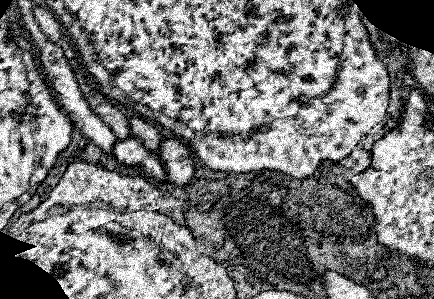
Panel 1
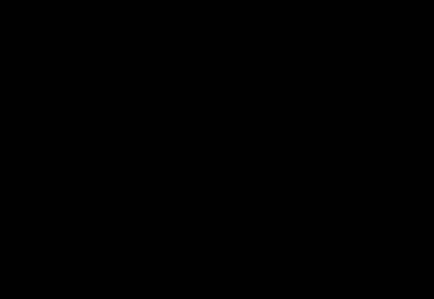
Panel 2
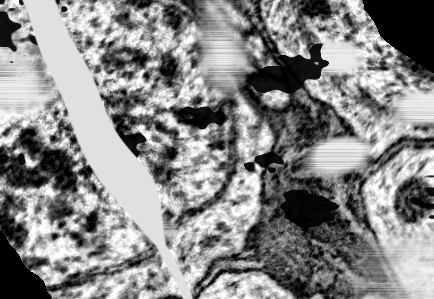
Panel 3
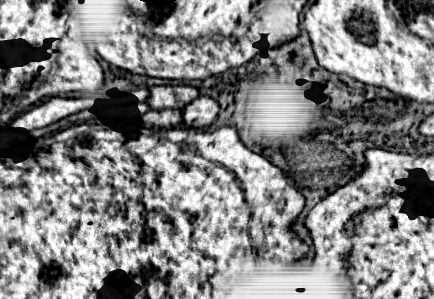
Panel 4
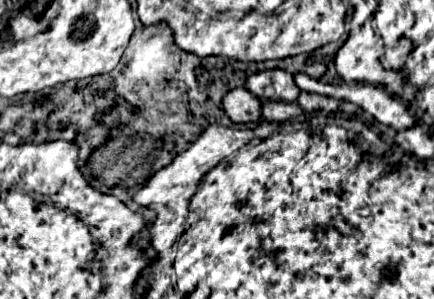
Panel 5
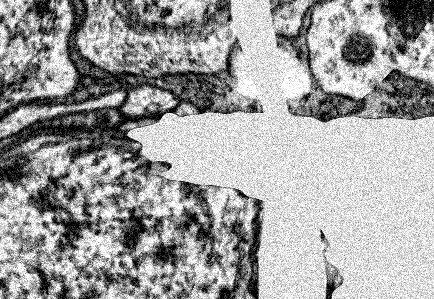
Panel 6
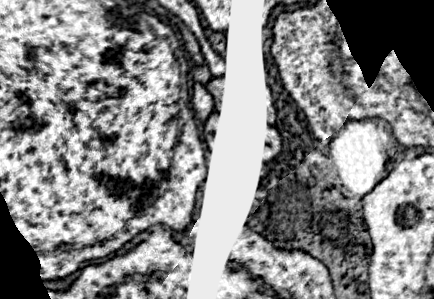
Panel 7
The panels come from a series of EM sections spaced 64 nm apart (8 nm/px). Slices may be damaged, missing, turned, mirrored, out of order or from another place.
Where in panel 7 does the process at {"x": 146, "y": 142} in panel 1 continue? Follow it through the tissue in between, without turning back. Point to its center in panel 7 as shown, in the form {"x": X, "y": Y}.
{"x": 201, "y": 103}

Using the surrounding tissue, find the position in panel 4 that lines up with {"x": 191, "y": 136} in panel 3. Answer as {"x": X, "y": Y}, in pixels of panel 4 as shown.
{"x": 187, "y": 186}

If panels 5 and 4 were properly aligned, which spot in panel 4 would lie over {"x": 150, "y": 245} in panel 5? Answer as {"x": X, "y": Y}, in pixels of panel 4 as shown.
{"x": 283, "y": 257}

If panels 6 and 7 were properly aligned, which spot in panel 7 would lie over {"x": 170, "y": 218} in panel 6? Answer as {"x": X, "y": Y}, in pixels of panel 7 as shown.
{"x": 133, "y": 168}

